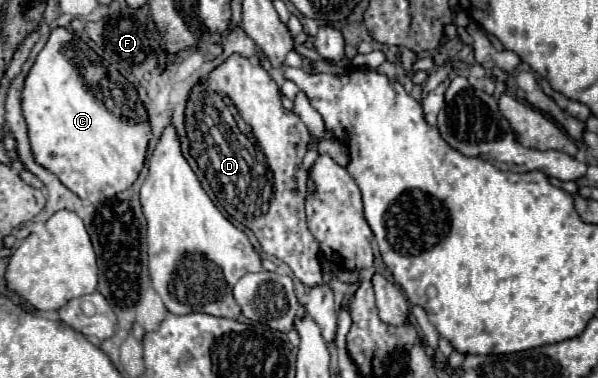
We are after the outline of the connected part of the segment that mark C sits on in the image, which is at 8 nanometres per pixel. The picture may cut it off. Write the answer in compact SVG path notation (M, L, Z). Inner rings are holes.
M64 27L52 29L20 93L34 161L54 173L72 193L92 203L126 191L140 175L152 125L138 91Z

